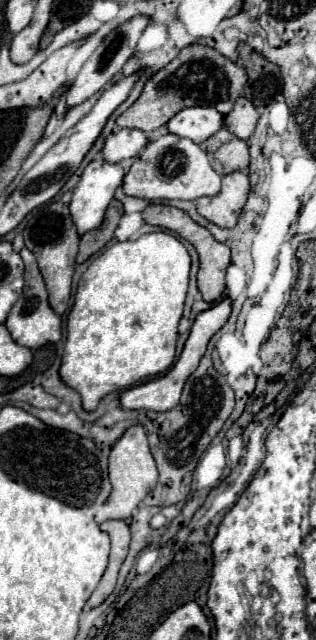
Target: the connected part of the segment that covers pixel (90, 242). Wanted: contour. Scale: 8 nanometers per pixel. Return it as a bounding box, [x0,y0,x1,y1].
[76,200,122,264]

